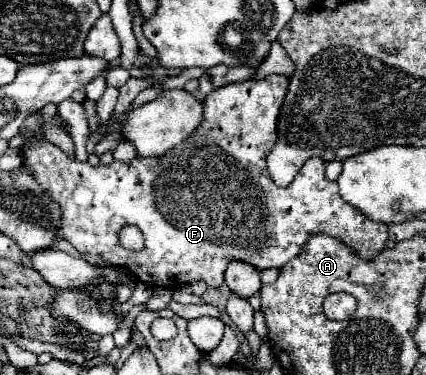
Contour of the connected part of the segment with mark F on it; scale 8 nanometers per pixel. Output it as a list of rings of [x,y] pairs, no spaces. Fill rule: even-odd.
[[[272,74],[264,80],[244,80],[244,82],[236,82],[236,84],[228,84],[224,88],[218,88],[216,92],[208,94],[208,98],[204,100],[204,120],[200,124],[200,130],[192,132],[192,136],[188,138],[188,142],[184,142],[182,146],[168,151],[168,154],[164,154],[162,158],[134,158],[130,164],[122,164],[122,162],[114,162],[112,166],[90,166],[90,164],[82,164],[78,160],[70,160],[58,146],[50,144],[44,136],[42,136],[42,116],[40,114],[32,114],[24,120],[22,124],[22,130],[30,130],[34,132],[34,140],[30,144],[26,144],[22,150],[24,150],[24,162],[34,170],[34,176],[36,180],[40,180],[40,184],[44,186],[44,190],[60,202],[60,206],[64,208],[64,224],[62,224],[62,232],[64,232],[64,238],[82,254],[96,254],[96,256],[102,256],[104,260],[108,260],[112,266],[118,266],[118,268],[124,268],[128,272],[132,272],[140,282],[144,282],[146,286],[152,286],[152,288],[178,288],[178,286],[184,286],[184,284],[192,284],[196,280],[204,280],[208,286],[212,288],[218,288],[224,284],[224,272],[226,272],[226,266],[230,262],[246,262],[250,266],[254,266],[256,270],[266,270],[266,268],[274,268],[274,270],[282,270],[284,264],[288,260],[292,260],[296,254],[300,254],[306,238],[314,232],[330,232],[334,238],[342,240],[348,248],[352,248],[352,252],[356,256],[360,256],[362,260],[372,260],[376,258],[384,248],[386,248],[386,240],[388,240],[388,226],[386,224],[368,224],[368,220],[364,220],[364,216],[360,216],[360,212],[356,212],[356,208],[348,208],[348,204],[344,204],[344,200],[340,200],[340,194],[338,194],[338,184],[336,182],[330,182],[326,176],[324,176],[324,170],[326,170],[326,162],[322,158],[310,158],[304,162],[304,166],[300,168],[300,172],[296,174],[294,182],[286,188],[278,188],[270,174],[264,176],[266,172],[266,154],[272,150],[274,142],[276,142],[276,132],[278,132],[278,116],[280,116],[280,108],[282,108],[282,102],[284,102],[284,96],[288,92],[288,78],[286,76],[280,76],[280,74]],[[124,226],[136,226],[140,228],[140,232],[144,234],[144,240],[146,240],[146,246],[140,250],[140,252],[132,252],[132,250],[126,250],[120,240],[118,240],[118,232],[120,228]]]

